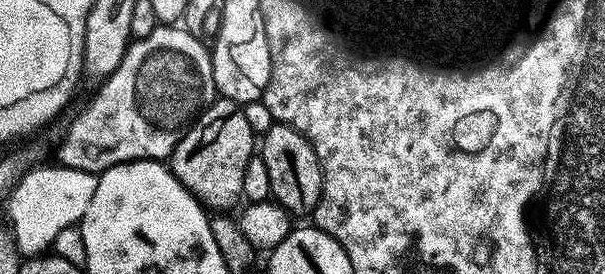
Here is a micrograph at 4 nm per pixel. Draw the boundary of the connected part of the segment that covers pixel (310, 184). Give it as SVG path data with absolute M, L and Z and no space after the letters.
M275 123L262 134L261 156L268 168L271 197L292 215L314 214L316 205L323 198L323 169L319 165L315 148L306 136L298 133L292 125Z

